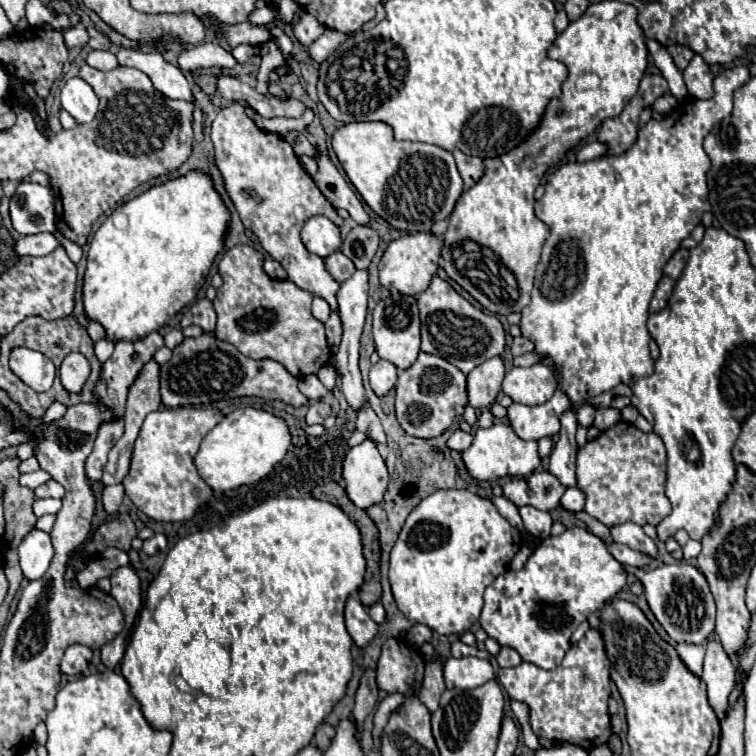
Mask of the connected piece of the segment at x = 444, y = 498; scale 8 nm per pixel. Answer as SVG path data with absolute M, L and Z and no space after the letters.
M459 489L435 491L411 511L399 539L391 549L389 583L395 603L409 621L425 623L439 635L465 633L475 621L479 621L485 587L489 587L501 573L509 569L509 563L521 545L523 539L517 529L499 515L489 499Z

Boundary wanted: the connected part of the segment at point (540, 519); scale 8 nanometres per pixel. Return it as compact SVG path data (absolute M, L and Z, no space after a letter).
M525 505L525 507L519 507L519 513L521 513L521 519L525 523L525 529L531 535L535 535L539 539L549 537L553 519L551 519L551 515L547 511L539 511L539 509L533 509L531 505Z

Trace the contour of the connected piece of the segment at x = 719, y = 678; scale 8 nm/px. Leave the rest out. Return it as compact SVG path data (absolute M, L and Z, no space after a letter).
M711 639L707 643L707 653L703 661L703 675L701 679L707 683L707 697L709 705L713 707L719 719L725 719L729 711L729 695L735 687L735 665L725 653L719 639Z

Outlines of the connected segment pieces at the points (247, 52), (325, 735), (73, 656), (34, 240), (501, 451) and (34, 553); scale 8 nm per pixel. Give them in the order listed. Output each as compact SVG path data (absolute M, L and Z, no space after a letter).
M239 45L239 47L235 47L233 49L233 53L231 53L233 57L235 57L235 61L237 63L245 63L251 55L255 55L255 49L251 47L251 45Z
M327 723L319 725L317 727L317 733L315 733L315 745L317 745L317 749L325 751L331 745L331 739L333 737L335 737L335 729L331 725L327 725Z
M71 645L67 647L63 661L61 661L61 671L65 675L81 675L91 661L91 649L85 645Z
M37 233L33 237L21 237L15 241L17 255L47 255L57 249L57 239L51 233Z
M495 423L489 429L477 429L471 447L461 451L461 459L469 477L477 481L495 481L501 477L529 475L541 465L541 459L537 455L537 441L519 439L507 423Z
M31 529L19 545L19 559L21 559L23 575L29 581L41 579L53 559L51 537L39 529Z

